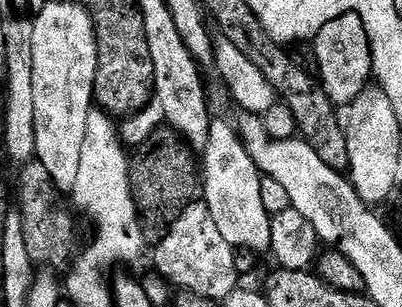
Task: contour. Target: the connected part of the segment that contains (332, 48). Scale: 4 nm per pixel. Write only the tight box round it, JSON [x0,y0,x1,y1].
[313,16,373,107]

